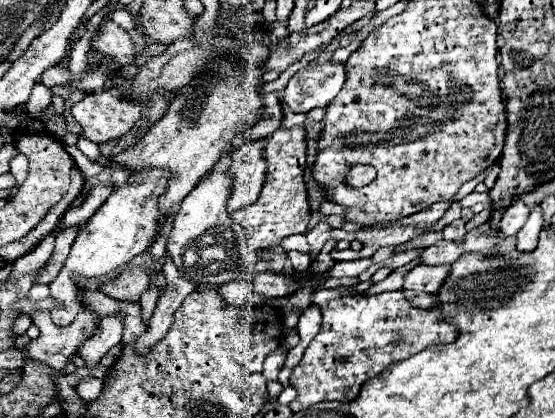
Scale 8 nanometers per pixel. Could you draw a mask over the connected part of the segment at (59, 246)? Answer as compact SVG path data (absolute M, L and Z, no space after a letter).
M68 227L68 229L60 229L60 231L56 233L56 249L54 249L50 261L48 261L46 271L40 273L40 277L36 279L36 283L48 285L52 282L52 279L56 277L56 273L60 273L60 269L62 269L62 265L64 265L68 253L70 253L72 241L76 239L78 231L80 231L78 227Z

